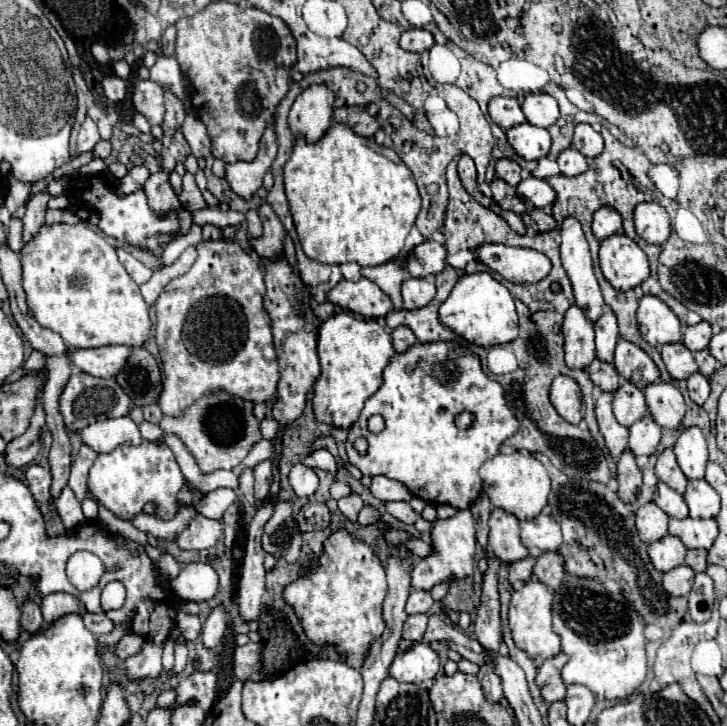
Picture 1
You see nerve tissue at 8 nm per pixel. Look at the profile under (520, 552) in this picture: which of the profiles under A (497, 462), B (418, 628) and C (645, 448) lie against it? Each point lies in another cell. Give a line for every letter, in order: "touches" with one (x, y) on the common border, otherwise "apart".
A: touches (507, 512)
B: apart
C: apart

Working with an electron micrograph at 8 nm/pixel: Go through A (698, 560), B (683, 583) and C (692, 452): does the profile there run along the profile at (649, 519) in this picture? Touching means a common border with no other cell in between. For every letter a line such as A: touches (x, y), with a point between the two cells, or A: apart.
A: apart
B: apart
C: apart

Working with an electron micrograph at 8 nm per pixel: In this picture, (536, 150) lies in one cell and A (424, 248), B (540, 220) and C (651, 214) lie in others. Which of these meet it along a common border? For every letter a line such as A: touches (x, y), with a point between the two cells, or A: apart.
A: apart
B: apart
C: apart

